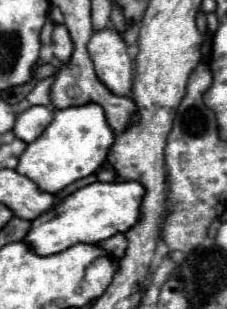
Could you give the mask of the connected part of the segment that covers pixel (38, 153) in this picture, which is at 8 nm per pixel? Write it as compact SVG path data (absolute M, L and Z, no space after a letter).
M98 104L54 110L54 120L38 140L26 146L18 160L16 172L38 184L42 192L58 194L68 184L94 174L106 160L108 148L114 144L114 132L106 122L104 110Z

